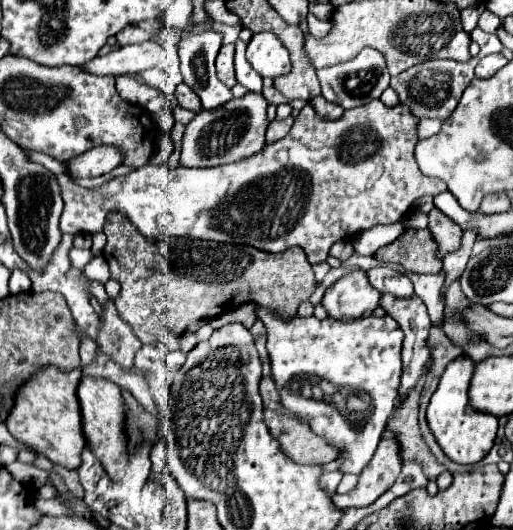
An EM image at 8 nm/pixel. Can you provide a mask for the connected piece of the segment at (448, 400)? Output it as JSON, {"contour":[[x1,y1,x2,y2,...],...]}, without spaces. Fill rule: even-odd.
{"contour":[[463,355,451,361,445,373,441,375,439,387,433,393,427,407,427,425,433,437,437,439,443,453,459,465,473,465,485,459,485,455,493,447,493,439,497,433,497,417,487,415,487,413,477,413,467,401,467,387,469,387,473,369,475,369,473,361,463,359]]}

